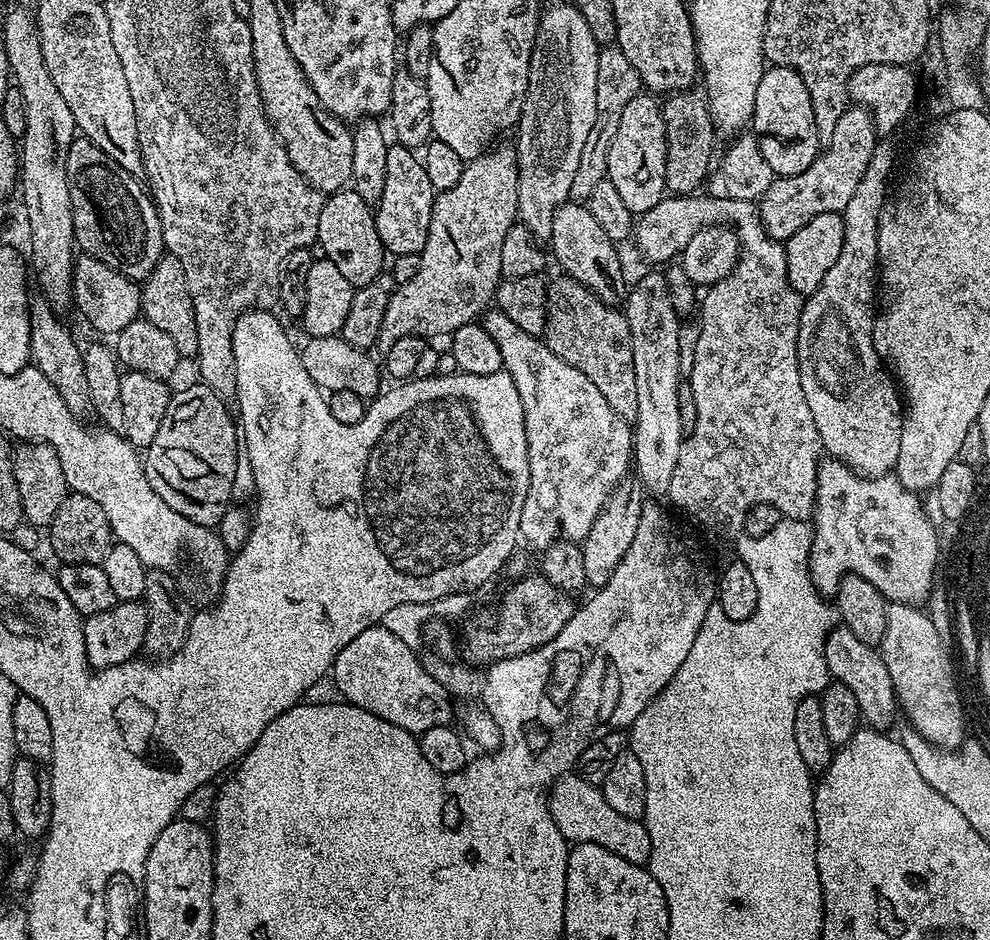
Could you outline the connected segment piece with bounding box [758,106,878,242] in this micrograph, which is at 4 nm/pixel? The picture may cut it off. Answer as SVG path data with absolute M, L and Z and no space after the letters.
M849 106L842 114L842 118L838 118L834 138L830 138L830 142L817 155L816 160L810 162L810 166L806 166L802 174L773 179L770 190L766 190L766 194L760 197L758 211L760 221L764 224L766 231L775 240L787 242L794 234L798 234L798 230L802 230L802 226L806 226L806 222L810 222L810 218L831 212L843 214L846 206L850 206L850 198L854 198L854 190L858 190L858 182L862 182L866 174L866 166L870 166L870 158L874 158L874 154L878 151L876 139L878 139L876 122L872 119L871 112L867 108Z

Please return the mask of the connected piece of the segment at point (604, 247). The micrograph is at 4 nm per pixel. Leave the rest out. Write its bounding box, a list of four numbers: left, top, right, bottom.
[550,202,625,306]

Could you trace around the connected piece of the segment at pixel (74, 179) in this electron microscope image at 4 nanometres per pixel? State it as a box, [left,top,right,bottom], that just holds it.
[66,138,166,281]

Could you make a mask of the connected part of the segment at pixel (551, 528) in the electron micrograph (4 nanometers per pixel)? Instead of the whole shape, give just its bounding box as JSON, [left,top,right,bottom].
[482,310,633,550]

